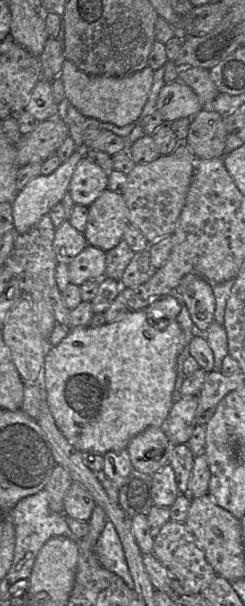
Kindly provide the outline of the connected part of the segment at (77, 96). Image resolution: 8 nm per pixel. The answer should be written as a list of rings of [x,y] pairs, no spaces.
[[[66,59],[59,75],[63,82],[65,98],[81,114],[103,122],[123,127],[141,114],[153,84],[154,70],[149,66],[123,77],[89,75],[80,71]]]

